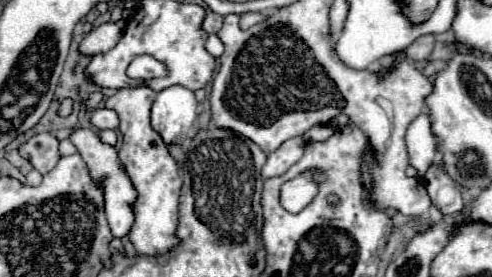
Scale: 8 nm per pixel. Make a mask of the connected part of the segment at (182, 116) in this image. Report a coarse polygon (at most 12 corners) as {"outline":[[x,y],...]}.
{"outline":[[185,86],[161,90],[151,124],[167,144],[181,144],[197,120]]}

